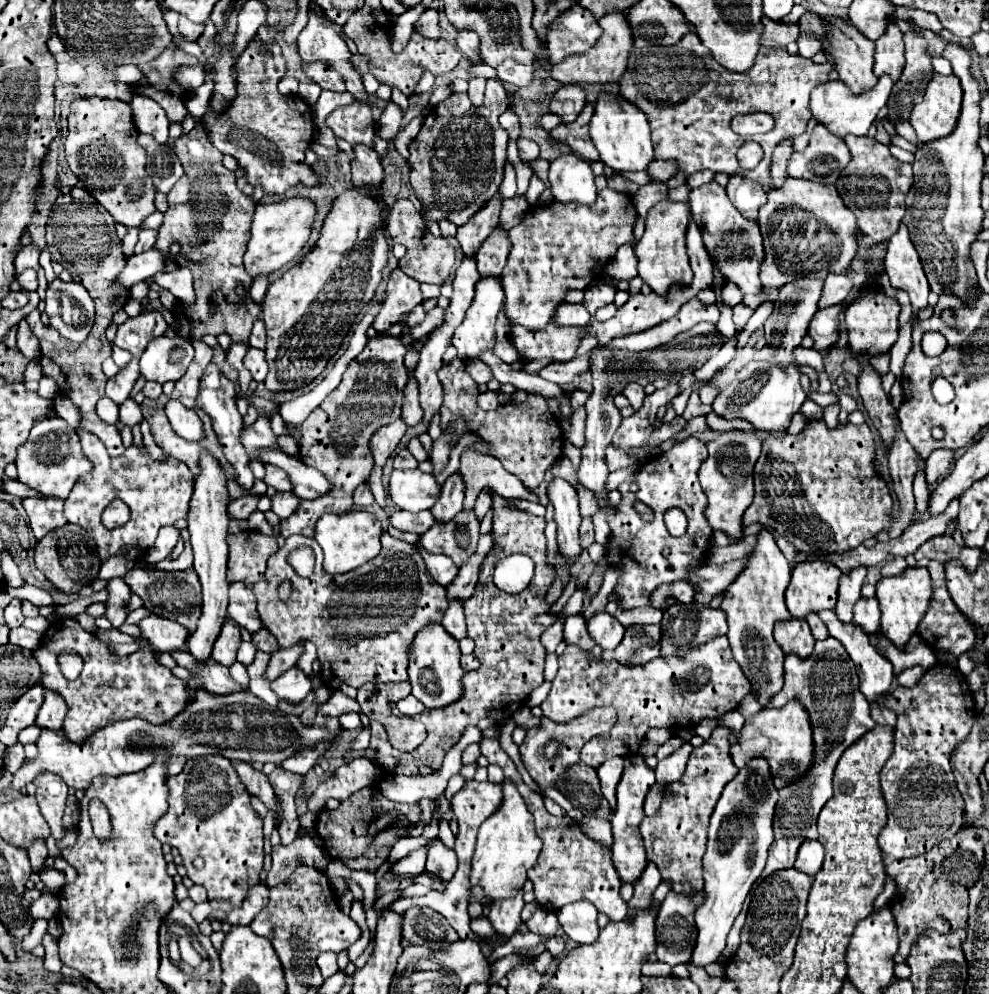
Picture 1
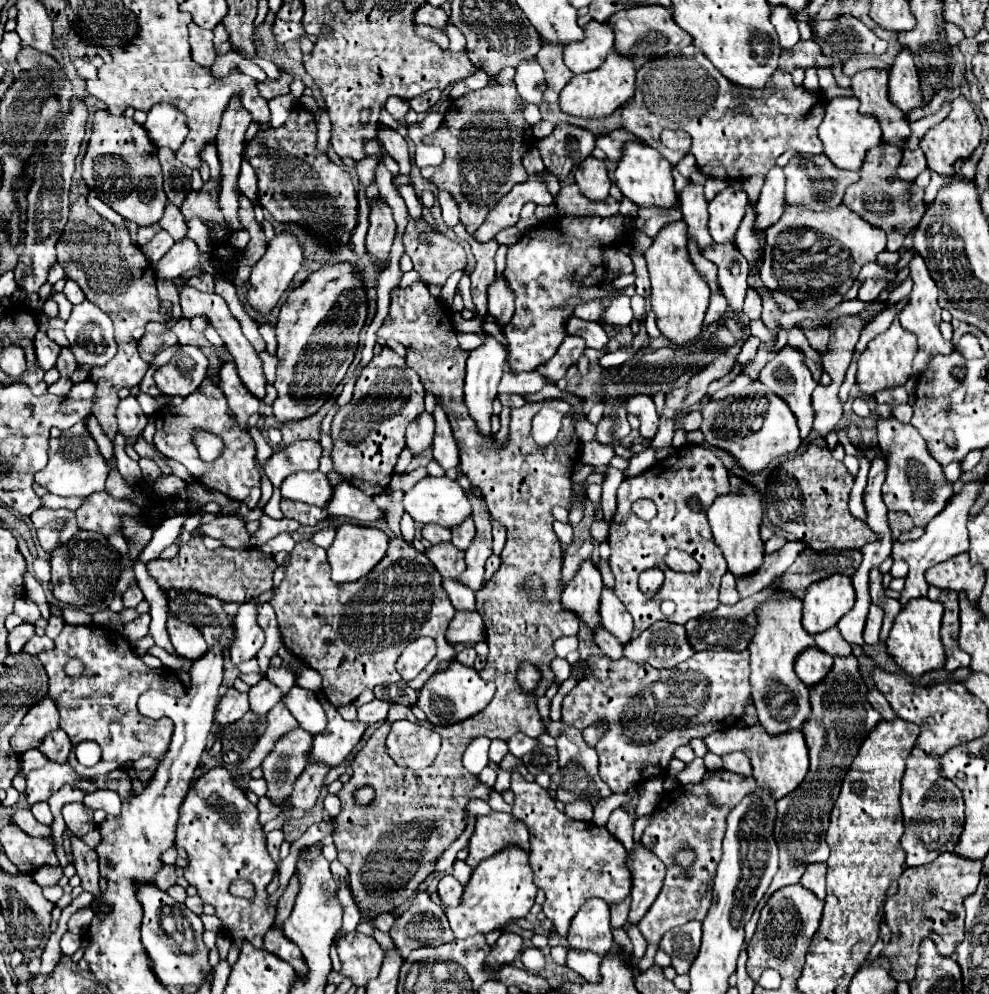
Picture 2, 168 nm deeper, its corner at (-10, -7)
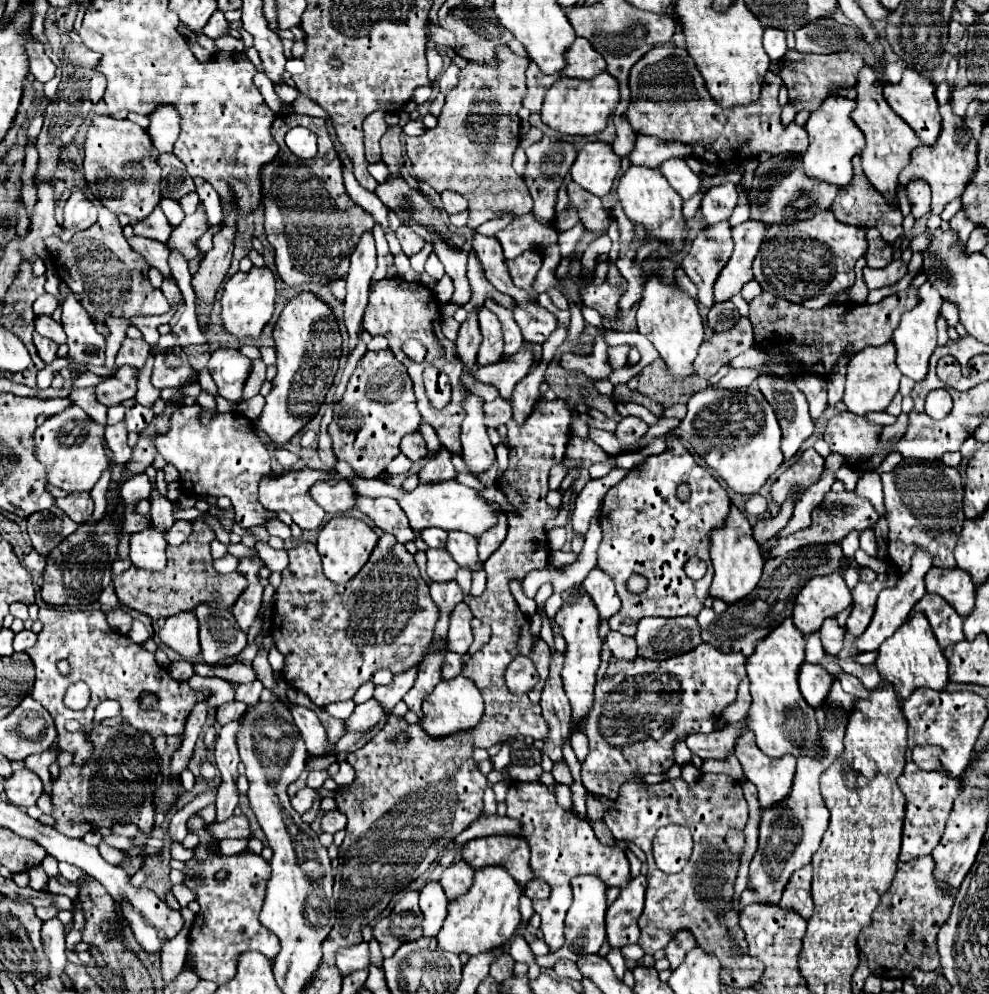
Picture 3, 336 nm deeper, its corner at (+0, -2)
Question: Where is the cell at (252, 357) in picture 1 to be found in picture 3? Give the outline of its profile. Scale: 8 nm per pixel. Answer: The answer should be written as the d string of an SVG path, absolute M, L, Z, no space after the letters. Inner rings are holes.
M257 395L257 397L253 397L251 401L239 403L239 405L237 405L237 411L239 411L241 415L245 415L247 419L255 421L255 419L261 415L261 411L263 411L263 405L265 405L265 399L263 399L261 395Z

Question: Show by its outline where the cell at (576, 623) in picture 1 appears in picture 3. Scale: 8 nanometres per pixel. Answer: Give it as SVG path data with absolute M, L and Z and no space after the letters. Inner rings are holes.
M609 631L605 643L613 651L613 657L617 657L617 659L635 659L637 657L637 643L633 637L625 637L621 633Z

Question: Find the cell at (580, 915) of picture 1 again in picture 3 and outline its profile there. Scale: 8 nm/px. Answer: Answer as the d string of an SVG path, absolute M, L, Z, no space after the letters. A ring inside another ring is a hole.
M581 875L571 879L573 905L565 917L565 943L549 959L577 961L583 955L593 955L605 941L605 911L607 911L607 887L595 875Z

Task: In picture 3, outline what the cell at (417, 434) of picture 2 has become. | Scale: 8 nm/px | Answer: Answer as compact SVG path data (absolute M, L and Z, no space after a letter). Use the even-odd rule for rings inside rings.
M419 431L405 435L405 439L401 441L401 451L411 459L411 461L419 461L423 457L427 457L427 447L423 441L423 435Z

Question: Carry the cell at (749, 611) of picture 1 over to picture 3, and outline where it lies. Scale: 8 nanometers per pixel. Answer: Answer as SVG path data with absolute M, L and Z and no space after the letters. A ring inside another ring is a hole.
M787 617L777 629L773 629L763 641L759 641L757 651L747 659L747 675L751 679L753 703L749 709L749 727L755 733L757 747L779 759L783 755L823 759L825 751L819 741L819 727L813 707L805 703L799 691L799 669L805 661L805 637L793 625L793 619Z

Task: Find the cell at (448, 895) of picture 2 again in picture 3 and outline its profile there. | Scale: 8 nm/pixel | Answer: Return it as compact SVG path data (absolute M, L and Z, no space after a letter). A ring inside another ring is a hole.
M437 881L429 883L421 889L419 905L421 905L421 915L423 915L423 921L421 921L423 933L421 935L437 937L437 933L443 925L443 919L447 915L447 897Z

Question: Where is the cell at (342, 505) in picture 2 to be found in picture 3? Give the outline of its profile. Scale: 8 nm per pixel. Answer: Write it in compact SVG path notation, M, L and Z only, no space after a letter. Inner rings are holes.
M357 497L357 509L361 509L361 513L365 513L379 529L383 529L385 533L391 533L399 543L405 545L409 541L415 541L415 533L409 527L405 513L401 511L401 507L395 499Z

